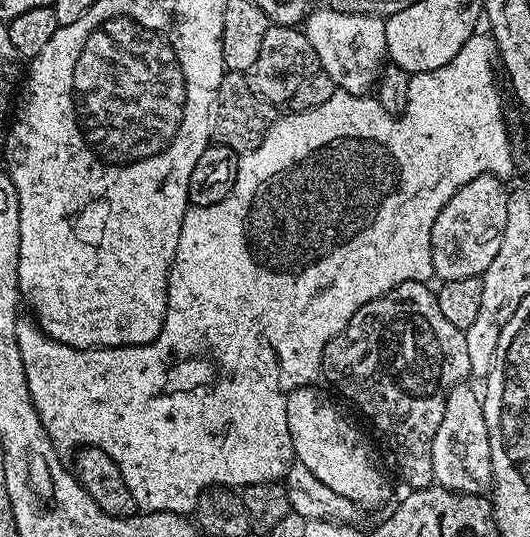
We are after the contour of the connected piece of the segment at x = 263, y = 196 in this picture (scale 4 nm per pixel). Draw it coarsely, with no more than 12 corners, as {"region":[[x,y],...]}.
{"region":[[489,35],[185,209],[151,344],[19,335],[142,510],[281,481],[286,398],[513,174]]}

